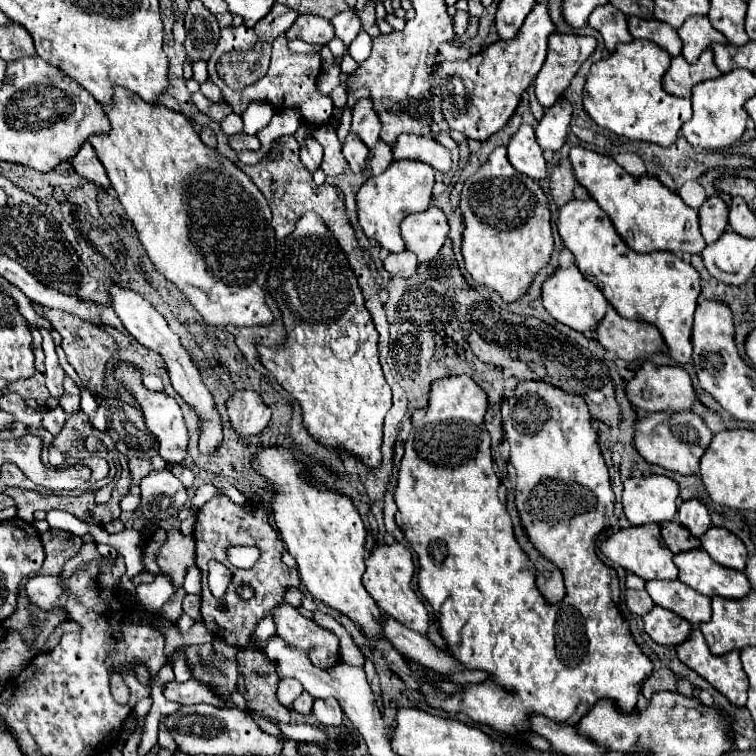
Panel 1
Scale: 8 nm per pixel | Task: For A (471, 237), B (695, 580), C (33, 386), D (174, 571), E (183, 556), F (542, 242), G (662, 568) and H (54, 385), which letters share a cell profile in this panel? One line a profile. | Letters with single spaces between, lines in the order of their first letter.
A F
B
C
D E
G
H

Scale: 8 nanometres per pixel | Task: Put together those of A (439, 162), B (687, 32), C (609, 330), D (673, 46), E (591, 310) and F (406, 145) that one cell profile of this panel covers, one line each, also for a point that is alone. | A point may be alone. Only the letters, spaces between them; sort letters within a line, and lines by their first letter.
A F
B
C
D
E

